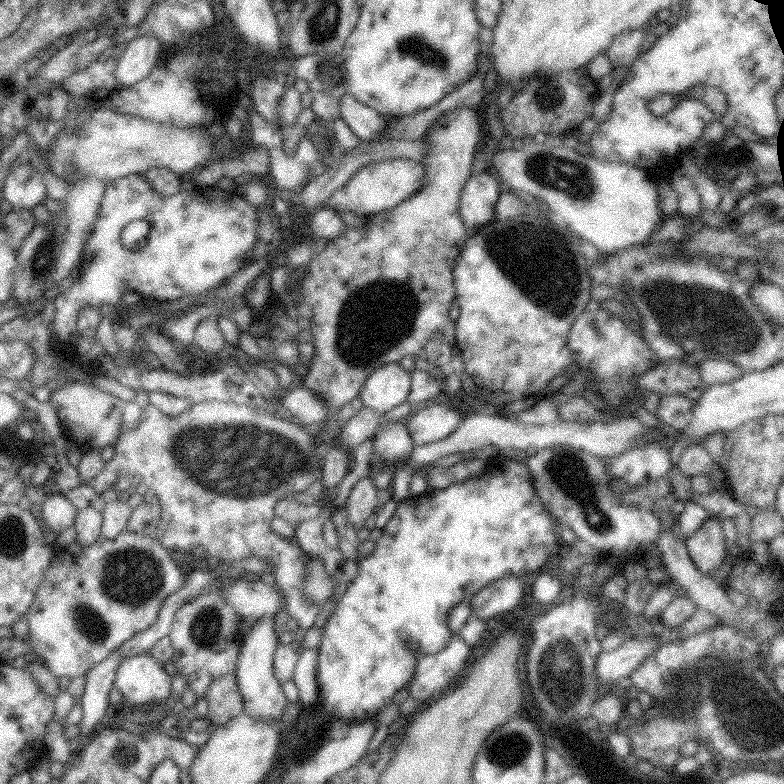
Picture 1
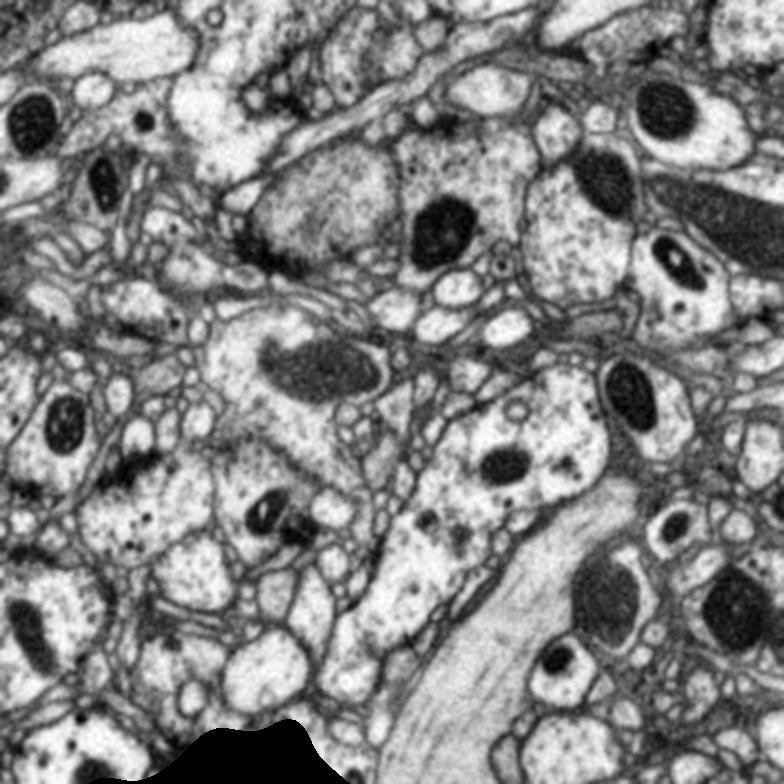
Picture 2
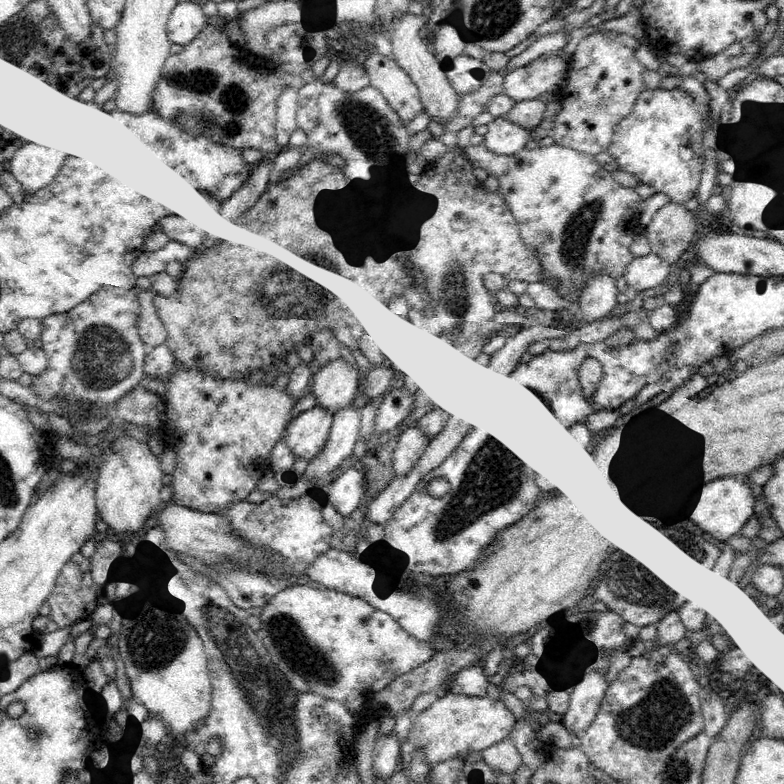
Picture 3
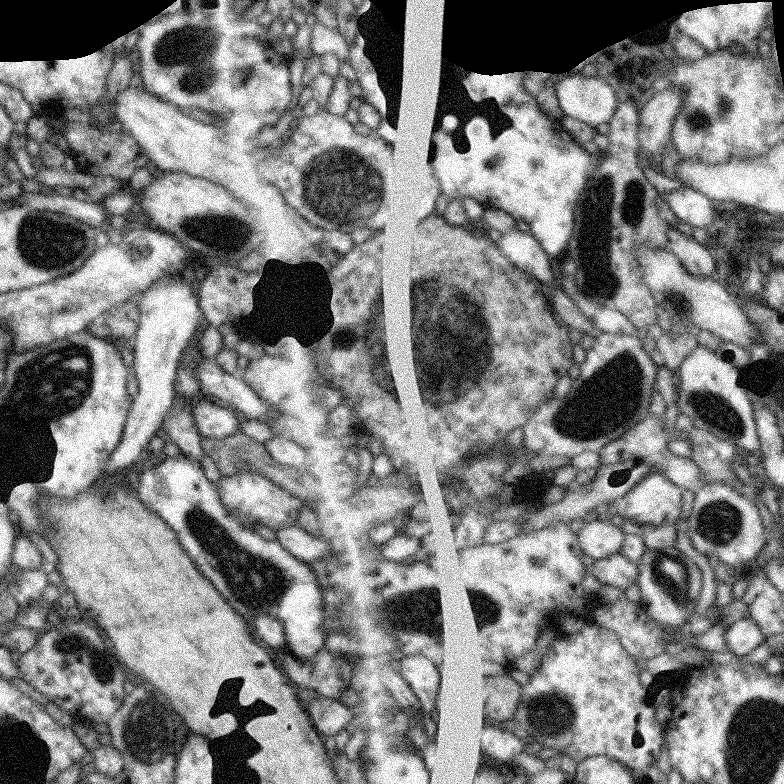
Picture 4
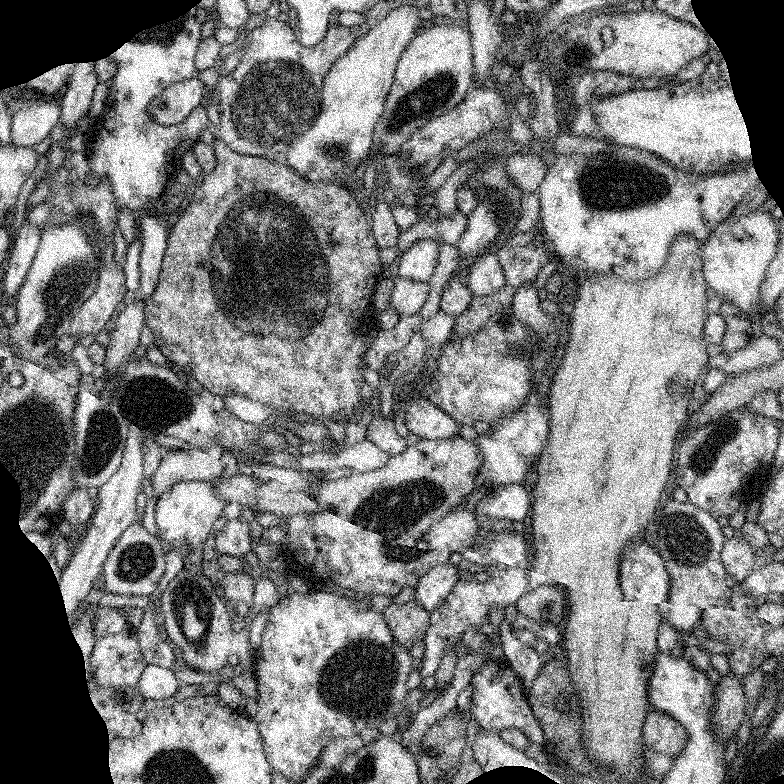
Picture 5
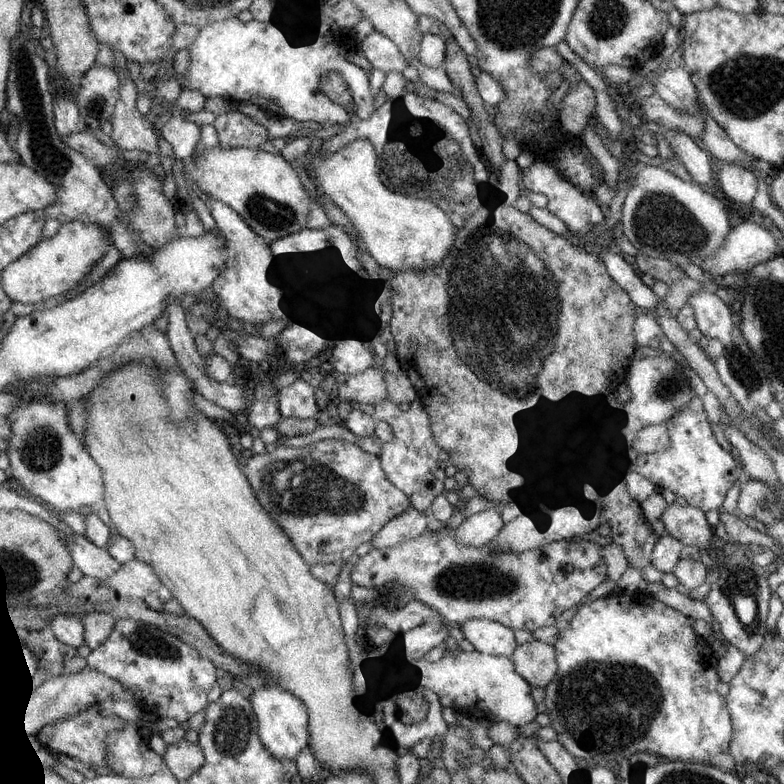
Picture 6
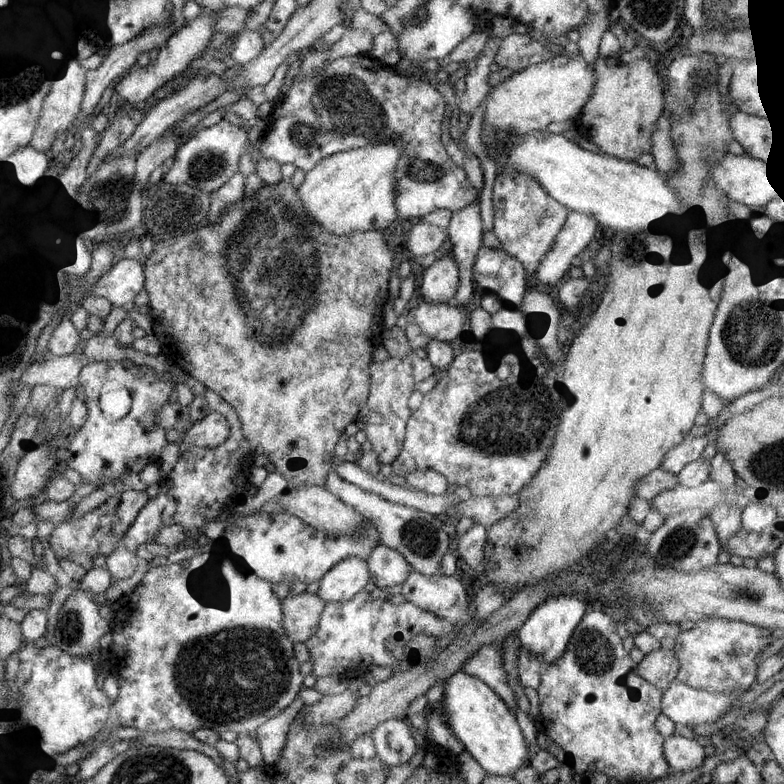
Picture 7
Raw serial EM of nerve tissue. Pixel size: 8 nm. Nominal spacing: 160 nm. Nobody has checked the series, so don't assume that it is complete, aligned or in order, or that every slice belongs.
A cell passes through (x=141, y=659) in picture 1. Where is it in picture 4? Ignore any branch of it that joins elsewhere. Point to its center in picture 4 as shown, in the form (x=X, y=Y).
(x=587, y=699)

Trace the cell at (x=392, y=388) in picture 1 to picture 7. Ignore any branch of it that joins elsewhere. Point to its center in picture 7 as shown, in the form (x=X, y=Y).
(x=442, y=279)

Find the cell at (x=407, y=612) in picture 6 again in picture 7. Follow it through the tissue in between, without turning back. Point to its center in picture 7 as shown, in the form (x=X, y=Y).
(x=387, y=569)

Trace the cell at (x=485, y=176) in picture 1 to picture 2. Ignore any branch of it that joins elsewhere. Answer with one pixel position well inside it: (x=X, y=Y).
(x=556, y=133)

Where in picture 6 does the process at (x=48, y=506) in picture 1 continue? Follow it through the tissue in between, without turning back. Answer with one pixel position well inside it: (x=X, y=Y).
(x=693, y=465)

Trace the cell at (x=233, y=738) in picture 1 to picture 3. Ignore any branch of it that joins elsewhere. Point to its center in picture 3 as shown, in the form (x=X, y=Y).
(x=766, y=193)

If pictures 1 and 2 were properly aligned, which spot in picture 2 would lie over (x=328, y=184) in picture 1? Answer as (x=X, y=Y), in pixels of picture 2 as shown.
(x=401, y=93)

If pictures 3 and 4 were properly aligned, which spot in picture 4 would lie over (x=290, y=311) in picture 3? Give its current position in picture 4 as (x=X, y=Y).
(x=420, y=346)

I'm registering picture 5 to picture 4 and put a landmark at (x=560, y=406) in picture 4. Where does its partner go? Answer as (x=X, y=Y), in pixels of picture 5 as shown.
(x=187, y=384)

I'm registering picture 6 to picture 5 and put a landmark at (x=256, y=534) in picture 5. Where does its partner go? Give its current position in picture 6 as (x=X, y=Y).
(x=645, y=523)

